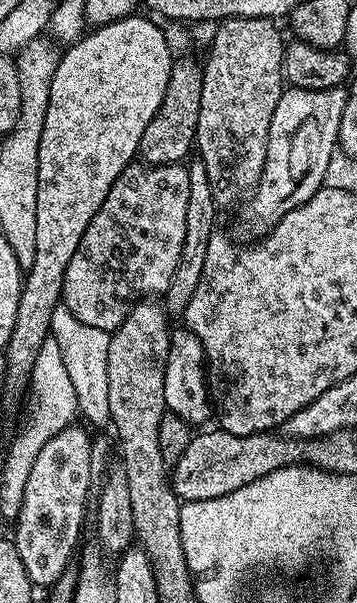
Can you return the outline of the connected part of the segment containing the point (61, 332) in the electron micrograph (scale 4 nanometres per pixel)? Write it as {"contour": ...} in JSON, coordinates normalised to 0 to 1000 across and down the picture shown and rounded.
{"contour":[[[171,506],[151,511],[137,561],[168,572],[168,587],[179,592],[179,607],[213,650],[218,688],[241,693],[255,710],[311,706],[303,678],[303,572],[311,551],[269,546],[261,539],[235,539],[207,521]]]}

